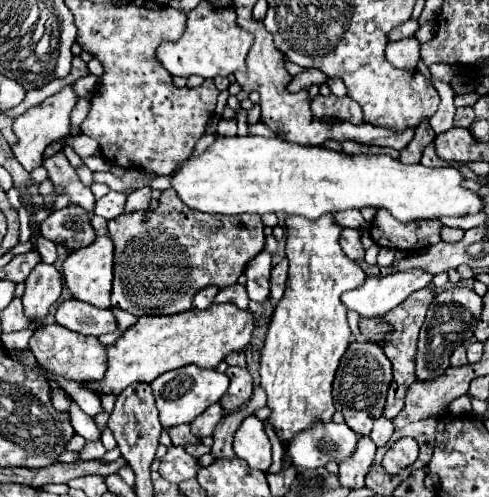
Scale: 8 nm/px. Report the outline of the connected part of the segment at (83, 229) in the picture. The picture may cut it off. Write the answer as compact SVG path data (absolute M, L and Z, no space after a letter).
M69 204L49 214L41 222L39 232L43 238L65 246L69 252L73 252L75 248L85 248L93 244L97 238L91 226L91 216L83 212L83 208L77 208L75 204Z

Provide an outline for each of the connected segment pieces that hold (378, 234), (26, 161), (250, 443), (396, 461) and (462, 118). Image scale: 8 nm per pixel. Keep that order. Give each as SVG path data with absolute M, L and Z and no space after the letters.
M377 212L371 222L371 238L377 246L385 246L391 250L413 252L427 248L429 244L437 244L441 222L439 220L417 220L415 224L399 224L387 212Z
M65 86L59 94L47 98L45 102L41 102L39 106L33 106L29 108L27 112L23 112L19 118L15 118L13 122L13 132L17 136L17 142L11 146L13 150L13 156L17 158L17 162L27 170L31 172L33 168L41 166L41 160L43 160L43 150L57 138L61 136L69 136L69 114L73 110L77 102L77 96L73 92L71 86Z
M255 416L243 420L235 432L233 450L237 458L245 460L251 468L267 472L271 466L271 442L263 430L263 422Z
M402 437L396 441L383 458L383 468L389 474L399 474L401 470L413 464L419 456L419 446L410 437Z
M465 106L465 108L457 108L455 114L455 126L457 128L469 128L473 124L473 108Z

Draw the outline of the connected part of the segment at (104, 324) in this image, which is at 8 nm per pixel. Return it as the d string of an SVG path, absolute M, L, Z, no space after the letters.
M79 300L63 302L55 312L55 320L61 326L87 336L101 336L117 330L117 320L111 310L101 310Z

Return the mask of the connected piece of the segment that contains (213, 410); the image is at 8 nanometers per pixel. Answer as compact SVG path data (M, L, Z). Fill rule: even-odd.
M213 404L213 406L209 406L207 412L203 412L201 416L197 416L197 418L191 422L191 432L195 432L197 438L211 436L221 416L223 416L223 408L221 408L221 404Z

